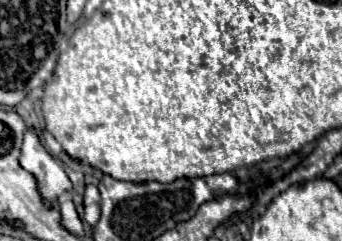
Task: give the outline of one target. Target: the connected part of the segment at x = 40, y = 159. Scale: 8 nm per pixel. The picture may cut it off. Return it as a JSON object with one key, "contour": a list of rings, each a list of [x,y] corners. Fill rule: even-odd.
{"contour":[[[28,130],[24,134],[24,146],[22,146],[22,154],[20,154],[20,166],[24,170],[28,170],[38,184],[38,192],[44,200],[46,206],[56,206],[58,198],[64,192],[72,190],[72,182],[66,176],[64,168],[60,162],[56,162],[40,144],[38,136]]]}

